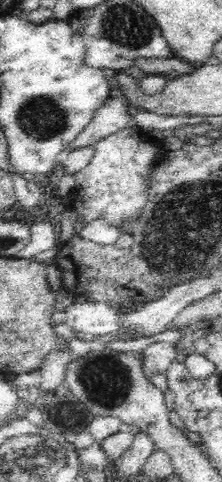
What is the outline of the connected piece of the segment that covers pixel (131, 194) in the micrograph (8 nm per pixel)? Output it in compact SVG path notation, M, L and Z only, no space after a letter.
M132 124L95 144L95 153L89 165L74 175L76 185L68 194L68 205L76 212L81 225L101 221L117 229L115 248L133 247L135 240L130 225L142 215L150 201L148 189L153 185L151 178L169 153L162 141Z

